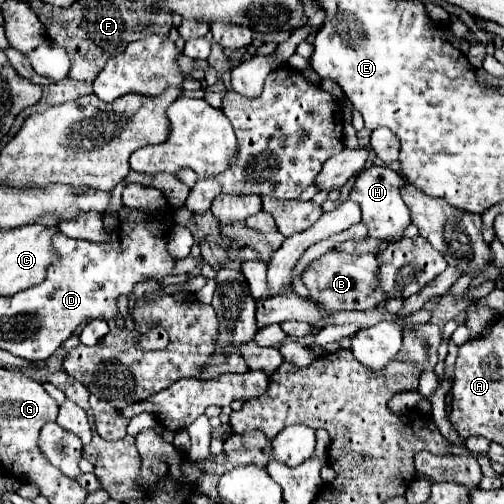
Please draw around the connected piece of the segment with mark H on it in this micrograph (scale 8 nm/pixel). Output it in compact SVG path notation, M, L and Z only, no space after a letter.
M371 166L357 176L357 182L355 182L349 198L361 206L363 222L369 228L369 236L385 240L385 242L395 242L395 240L403 238L405 228L411 224L407 206L399 194L399 188L403 186L403 182L405 180L397 172L393 172L389 168L381 168L381 166Z

